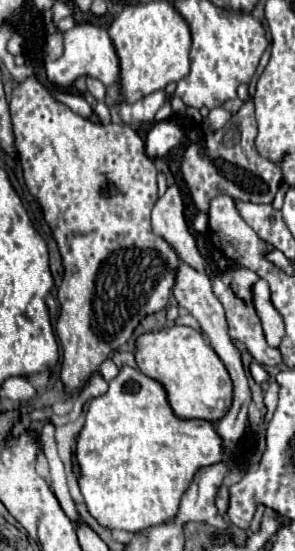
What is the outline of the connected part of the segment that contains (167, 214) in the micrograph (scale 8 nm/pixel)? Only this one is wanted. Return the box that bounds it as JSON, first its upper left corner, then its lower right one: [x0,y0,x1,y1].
[152,185,204,271]

